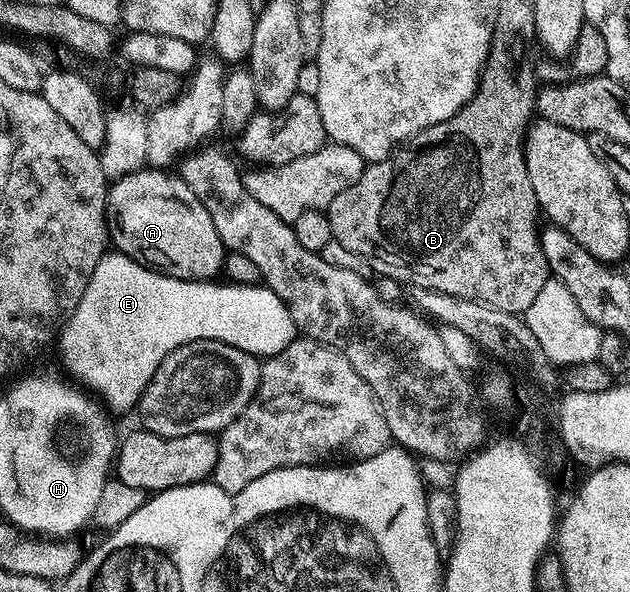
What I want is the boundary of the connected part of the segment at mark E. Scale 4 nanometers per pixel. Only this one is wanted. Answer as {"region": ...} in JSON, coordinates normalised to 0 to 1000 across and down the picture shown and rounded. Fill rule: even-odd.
{"region":[[[168,424],[157,438],[151,458],[144,458],[132,505],[125,505],[125,519],[119,519],[94,569],[94,583],[97,576],[97,590],[110,608],[111,623],[160,660],[159,669],[175,693],[205,691],[222,679],[252,613],[259,613],[259,606],[265,606],[265,600],[286,583],[305,576],[352,576],[367,586],[379,586],[379,593],[392,593],[410,606],[419,606],[454,590],[473,568],[456,519],[443,498],[425,493],[419,480],[343,481],[344,478],[338,471],[286,475],[283,468],[268,468],[246,454],[235,454],[202,431]]]}

